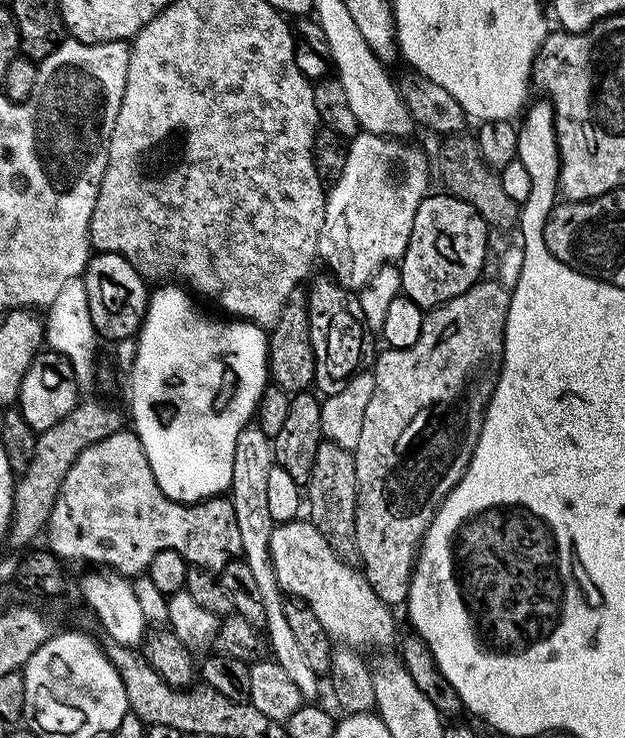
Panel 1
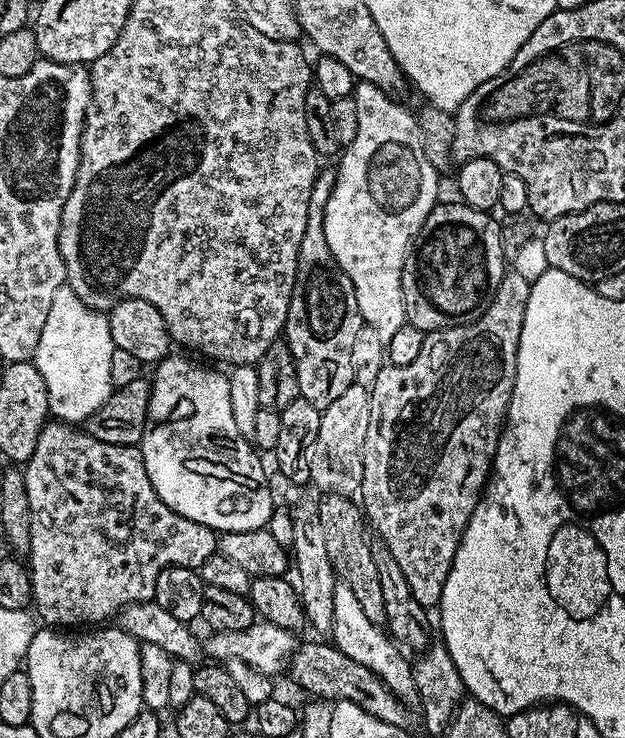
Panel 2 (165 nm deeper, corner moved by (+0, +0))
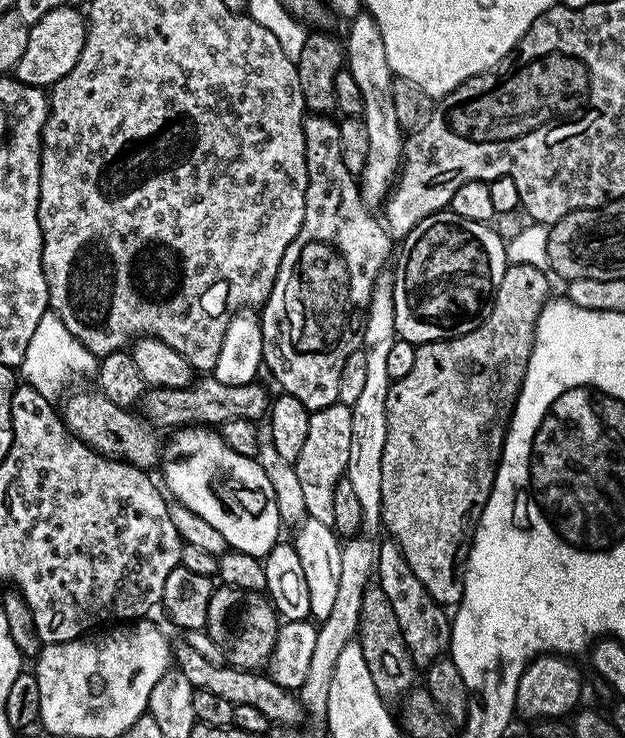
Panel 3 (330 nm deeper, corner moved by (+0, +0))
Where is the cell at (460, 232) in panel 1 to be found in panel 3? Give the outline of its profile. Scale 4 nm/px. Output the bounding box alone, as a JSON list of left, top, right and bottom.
[390,210,509,346]

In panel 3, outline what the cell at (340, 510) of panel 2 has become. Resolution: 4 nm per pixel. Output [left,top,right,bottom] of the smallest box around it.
[358,586,418,706]

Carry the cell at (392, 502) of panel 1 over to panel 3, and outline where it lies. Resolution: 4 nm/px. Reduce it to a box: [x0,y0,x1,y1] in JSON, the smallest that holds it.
[380,264,550,606]

